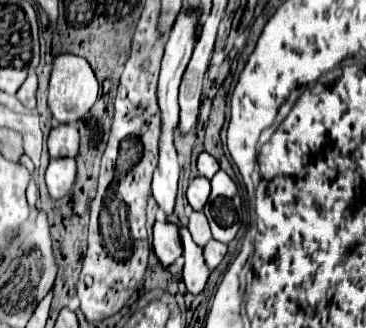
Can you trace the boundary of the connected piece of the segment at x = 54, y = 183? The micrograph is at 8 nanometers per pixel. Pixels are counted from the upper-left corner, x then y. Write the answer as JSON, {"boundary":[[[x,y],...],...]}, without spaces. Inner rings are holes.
{"boundary":[[[59,158],[49,162],[49,168],[45,172],[45,182],[51,198],[59,200],[71,194],[75,180],[77,180],[77,162],[73,158]]]}

